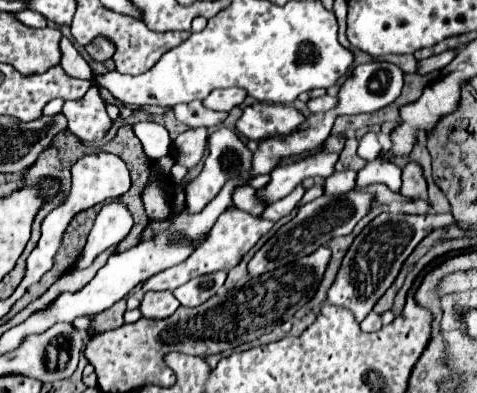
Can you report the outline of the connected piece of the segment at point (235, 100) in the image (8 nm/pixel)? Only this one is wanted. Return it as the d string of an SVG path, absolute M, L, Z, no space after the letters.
M228 88L228 90L216 90L212 92L206 100L204 106L210 110L222 110L222 112L230 112L232 108L240 106L246 100L248 92L244 92L244 88Z

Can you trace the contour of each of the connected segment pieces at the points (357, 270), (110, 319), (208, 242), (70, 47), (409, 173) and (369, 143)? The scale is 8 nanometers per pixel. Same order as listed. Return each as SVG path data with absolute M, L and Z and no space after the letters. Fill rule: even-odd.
M380 214L376 216L358 236L356 240L352 242L352 246L348 248L344 260L342 260L342 266L336 274L336 280L334 284L330 286L328 294L326 294L326 300L328 304L334 304L334 306L342 306L342 308L348 308L354 316L356 316L356 322L362 322L370 310L374 308L374 304L382 298L382 294L392 286L392 282L396 280L404 260L412 254L412 250L420 244L422 238L426 238L432 230L438 230L438 228L450 228L454 226L456 220L452 218L452 214L422 214L422 216L408 216L408 214Z
M126 298L118 302L118 306L112 306L110 310L104 310L100 314L94 314L90 316L92 318L92 324L88 328L88 334L102 334L106 330L114 330L114 328L120 328L124 324L124 312L126 312ZM120 316L122 316L122 322L120 322Z
M228 208L220 214L220 218L216 220L216 224L212 226L208 238L178 266L168 268L166 272L160 272L156 276L152 276L150 280L144 282L142 292L148 290L176 290L178 286L182 286L184 282L188 282L194 276L202 276L202 274L210 274L210 272L218 272L218 270L232 270L234 266L240 264L240 260L246 256L246 252L264 236L270 232L270 228L274 226L274 222L264 220L264 218L256 218L250 216L238 208Z
M62 38L60 40L60 50L62 50L62 62L60 66L64 68L64 72L72 78L82 78L82 80L88 80L90 84L94 84L96 88L100 88L96 84L96 80L92 80L94 72L92 68L88 66L88 62L78 54L78 50L74 48L74 44L68 40L68 38Z
M408 162L402 168L402 186L400 194L406 198L420 198L426 194L426 180L422 176L422 168L416 162Z
M368 132L362 140L360 140L360 146L358 146L358 154L364 158L364 160L376 160L378 154L380 154L380 146L378 146L378 136L374 132Z

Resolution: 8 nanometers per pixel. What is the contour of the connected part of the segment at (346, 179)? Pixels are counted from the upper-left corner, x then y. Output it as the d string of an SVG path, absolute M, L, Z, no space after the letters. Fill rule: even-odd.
M334 172L328 180L326 180L326 194L344 194L348 190L354 190L354 182L356 182L356 172Z

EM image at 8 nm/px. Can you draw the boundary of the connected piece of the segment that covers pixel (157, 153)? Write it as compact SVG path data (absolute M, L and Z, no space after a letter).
M136 122L134 132L140 138L148 158L158 160L162 156L172 156L172 138L162 124L156 122Z

